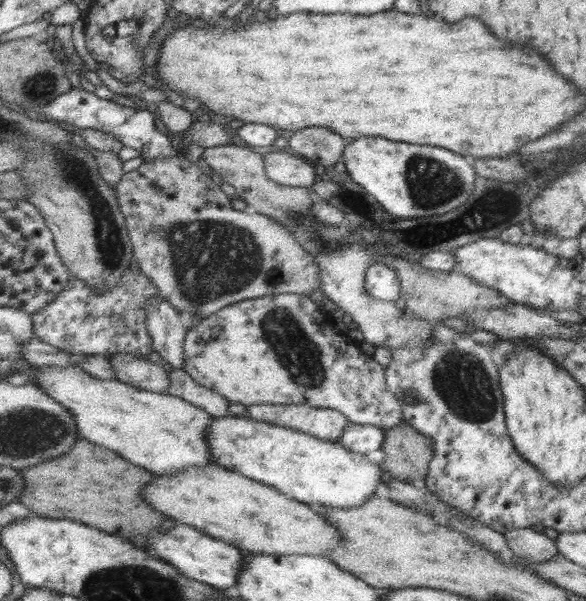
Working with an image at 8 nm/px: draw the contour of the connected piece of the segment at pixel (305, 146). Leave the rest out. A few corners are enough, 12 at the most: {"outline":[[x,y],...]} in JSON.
{"outline":[[304,128],[288,140],[315,166],[334,166],[348,140],[328,128]]}

